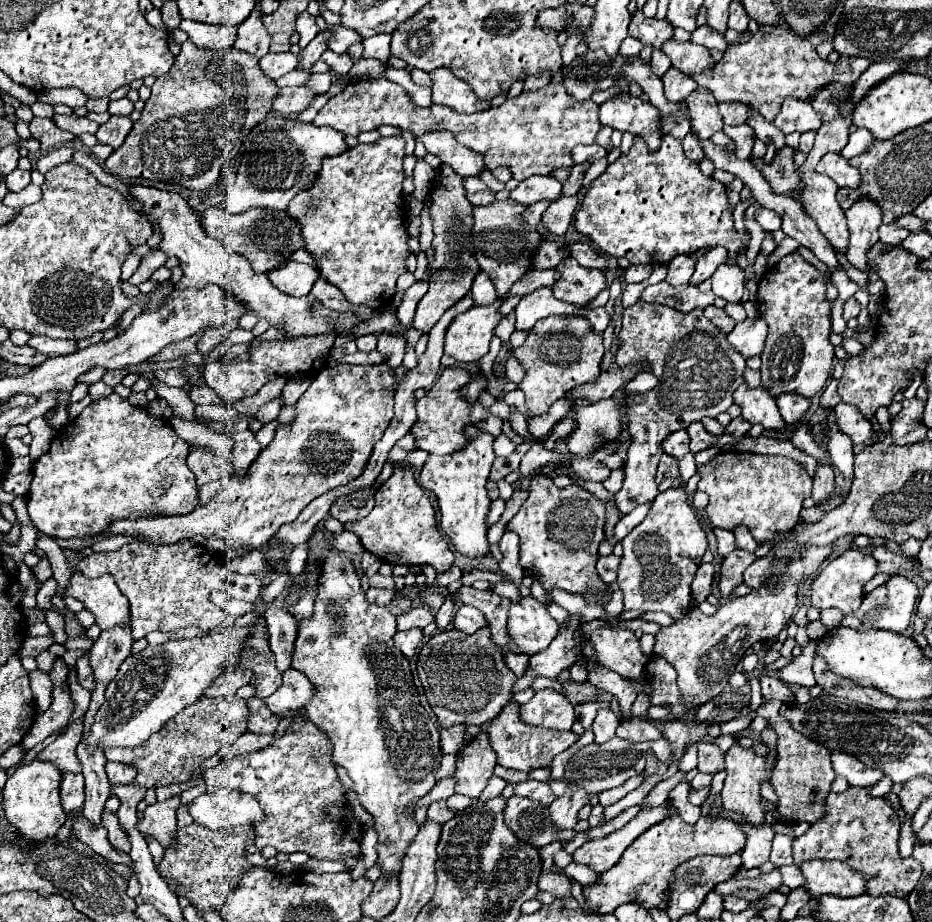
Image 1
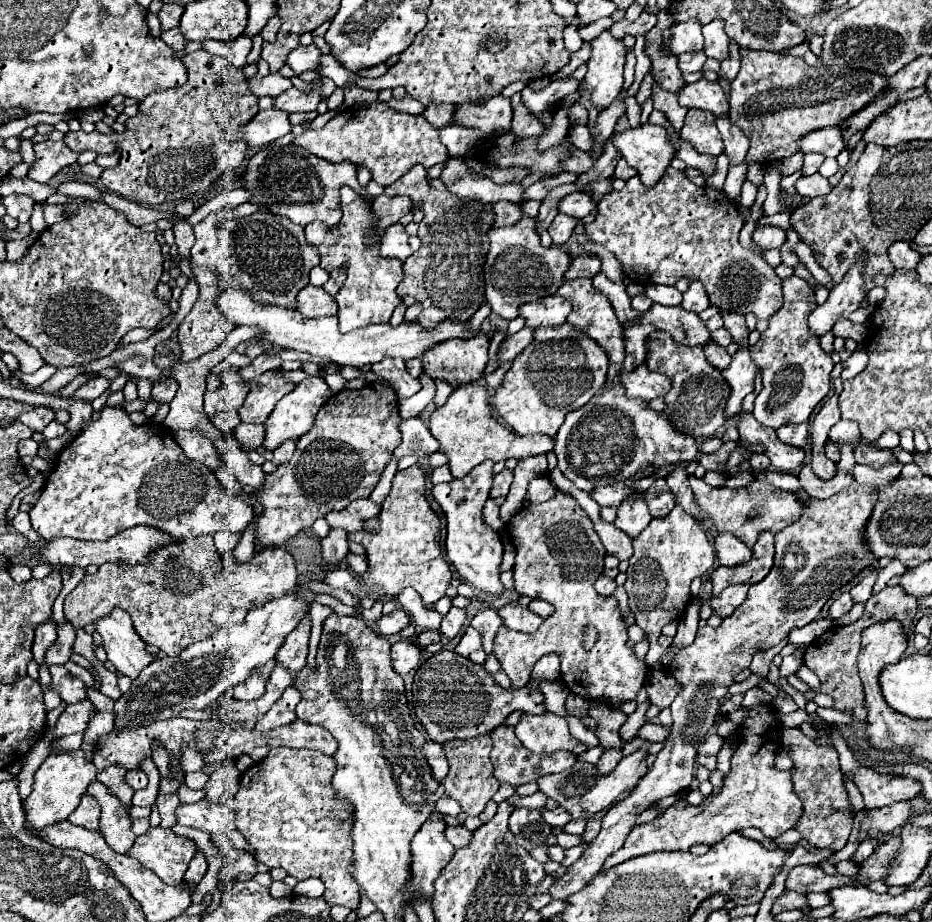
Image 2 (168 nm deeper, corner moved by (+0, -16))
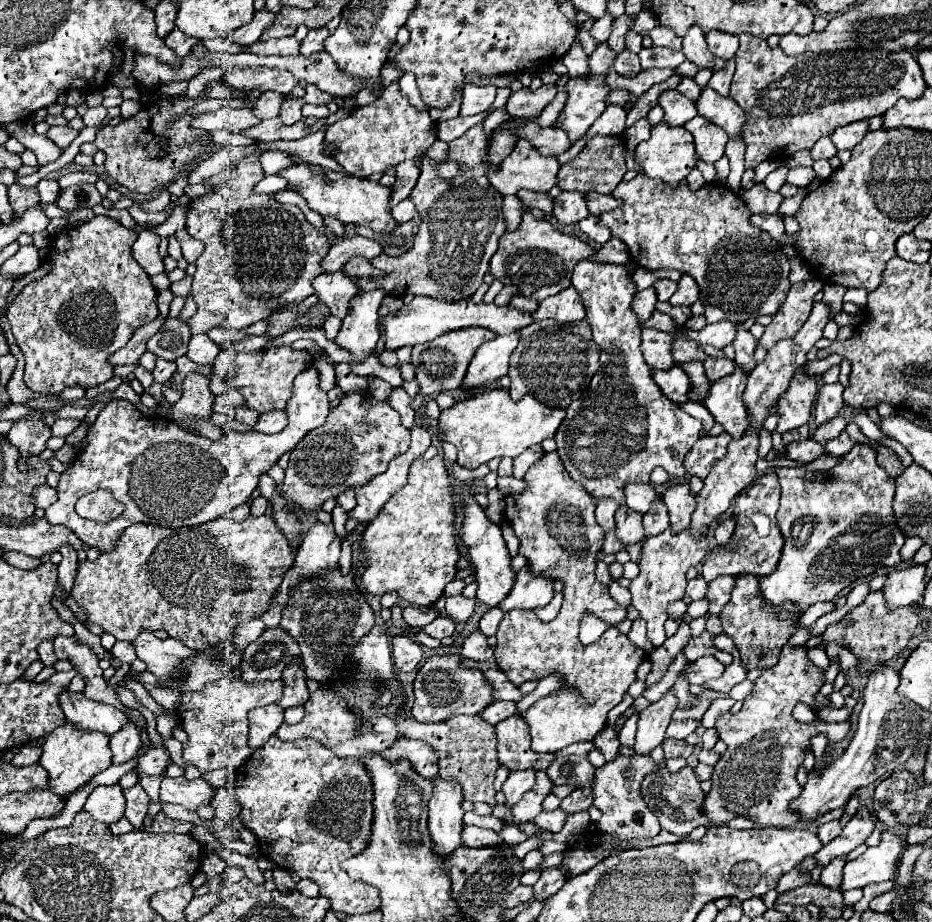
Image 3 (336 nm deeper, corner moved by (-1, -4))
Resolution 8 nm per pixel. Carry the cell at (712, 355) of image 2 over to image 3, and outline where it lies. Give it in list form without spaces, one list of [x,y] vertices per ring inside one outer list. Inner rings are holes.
[[[709,356],[707,364],[703,364],[703,366],[705,366],[705,376],[709,378],[711,384],[733,374],[733,370],[735,370],[735,364],[729,358],[711,358]]]

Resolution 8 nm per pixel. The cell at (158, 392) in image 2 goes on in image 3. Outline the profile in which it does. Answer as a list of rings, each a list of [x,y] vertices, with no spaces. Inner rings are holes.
[[[157,358],[157,366],[155,366],[155,370],[153,370],[153,378],[155,378],[155,382],[163,384],[163,382],[167,382],[167,380],[173,376],[175,370],[177,370],[175,362],[167,362],[167,360],[163,360],[163,358]]]

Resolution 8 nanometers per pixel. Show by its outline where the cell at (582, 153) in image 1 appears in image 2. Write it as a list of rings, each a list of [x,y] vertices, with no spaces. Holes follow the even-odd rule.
[[[578,150],[578,152],[574,152],[574,156],[570,156],[570,160],[566,160],[566,164],[562,164],[562,168],[572,174],[584,174],[592,168],[592,164],[594,164],[594,160],[592,160],[590,152]]]

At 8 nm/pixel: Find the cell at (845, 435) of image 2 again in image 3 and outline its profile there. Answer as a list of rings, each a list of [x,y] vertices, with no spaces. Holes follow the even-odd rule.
[[[837,416],[837,418],[829,420],[827,424],[817,426],[817,428],[813,430],[813,440],[821,442],[821,444],[825,444],[825,442],[829,442],[829,440],[835,440],[835,438],[839,438],[839,434],[841,434],[841,430],[843,430],[845,426],[847,426],[845,418]]]

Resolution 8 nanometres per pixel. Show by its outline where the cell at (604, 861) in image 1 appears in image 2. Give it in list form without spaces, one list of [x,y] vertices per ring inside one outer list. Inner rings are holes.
[[[766,704],[750,708],[738,728],[738,748],[732,756],[732,770],[726,776],[720,794],[704,798],[700,806],[690,806],[684,800],[678,800],[652,822],[634,826],[626,844],[606,860],[604,868],[608,870],[630,858],[658,850],[688,850],[694,844],[712,846],[724,836],[748,826],[762,830],[768,838],[776,838],[782,832],[794,828],[798,816],[802,814],[802,802],[792,790],[790,774],[772,768],[774,756],[780,748],[778,736],[780,724],[776,720],[776,710]]]

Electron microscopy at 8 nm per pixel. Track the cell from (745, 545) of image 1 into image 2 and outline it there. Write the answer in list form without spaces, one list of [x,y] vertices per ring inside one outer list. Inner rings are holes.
[[[718,534],[716,538],[716,558],[722,566],[738,566],[746,564],[752,558],[750,548],[732,534]]]

